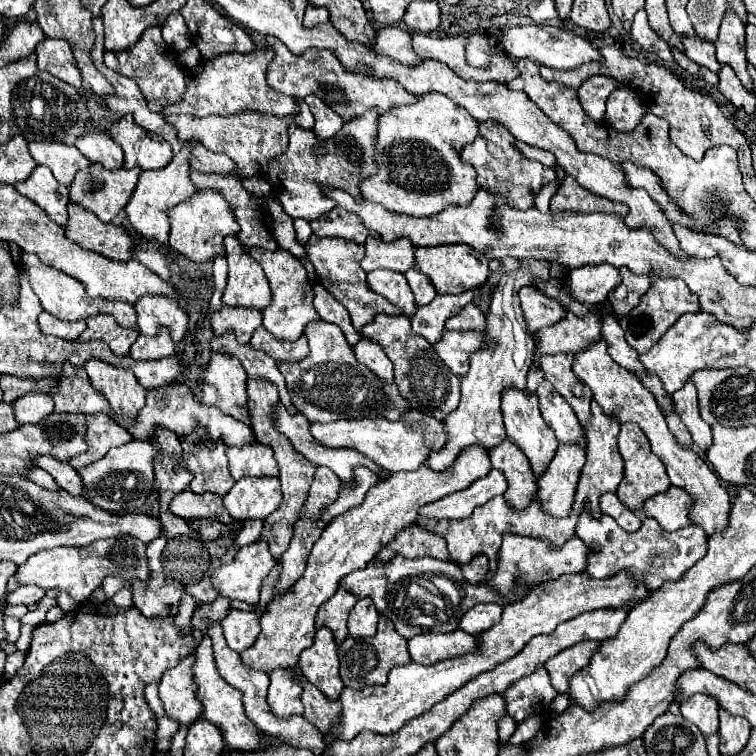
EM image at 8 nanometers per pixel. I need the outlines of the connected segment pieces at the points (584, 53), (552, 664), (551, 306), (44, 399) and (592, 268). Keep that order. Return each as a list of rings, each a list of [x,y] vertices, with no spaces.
[[[518,25],[518,27],[504,27],[502,31],[502,47],[506,55],[514,59],[532,59],[538,65],[556,67],[556,69],[572,69],[592,59],[600,59],[598,49],[594,49],[586,39],[576,35],[574,31],[566,31],[552,25]]]
[[[586,641],[586,643],[576,643],[564,651],[560,651],[558,655],[550,657],[544,667],[550,675],[550,681],[552,681],[552,687],[558,691],[558,693],[568,693],[570,689],[570,683],[568,679],[578,673],[580,669],[588,667],[592,655],[600,649],[600,643],[598,641]]]
[[[524,287],[524,289],[520,289],[518,295],[520,295],[520,303],[522,303],[522,311],[524,311],[528,331],[532,335],[534,343],[538,345],[536,331],[542,327],[548,327],[552,323],[558,323],[558,319],[566,315],[566,309],[556,299],[542,295],[534,287]]]
[[[32,393],[16,399],[12,407],[14,407],[16,421],[20,425],[28,425],[28,423],[40,423],[46,415],[50,415],[54,411],[54,401],[48,395]]]
[[[608,263],[584,265],[568,273],[568,287],[574,299],[588,305],[600,305],[608,293],[620,285],[620,273]]]

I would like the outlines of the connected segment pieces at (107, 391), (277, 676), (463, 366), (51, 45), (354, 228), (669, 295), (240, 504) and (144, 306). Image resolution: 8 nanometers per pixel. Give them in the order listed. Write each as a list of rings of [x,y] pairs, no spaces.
[[[90,359],[86,363],[86,373],[92,387],[106,397],[110,409],[122,419],[136,419],[138,411],[144,407],[146,389],[136,383],[132,371],[112,367],[104,361]]]
[[[288,667],[288,669],[276,669],[270,673],[270,689],[268,689],[268,703],[272,711],[278,717],[288,717],[296,713],[304,713],[300,695],[302,695],[302,683],[298,681],[300,669]]]
[[[442,331],[442,337],[440,341],[436,341],[434,351],[436,355],[458,375],[458,377],[464,377],[468,373],[468,357],[482,347],[482,341],[484,341],[486,333],[476,333],[476,331],[464,331],[464,333],[458,333],[458,331]]]
[[[44,39],[36,45],[38,69],[46,71],[64,83],[76,87],[82,93],[82,75],[72,55],[68,41],[64,39]]]
[[[334,207],[328,215],[312,221],[310,227],[316,237],[342,237],[358,245],[362,245],[368,236],[379,237],[376,232],[364,227],[358,215],[348,213],[344,207]]]
[[[652,277],[652,287],[650,291],[644,295],[644,299],[640,299],[640,305],[634,307],[626,317],[620,317],[618,323],[626,333],[626,341],[630,347],[634,347],[640,355],[650,351],[648,347],[652,347],[666,331],[668,327],[672,327],[680,315],[684,313],[698,313],[700,311],[700,303],[698,297],[686,287],[686,283],[682,279],[656,279]]]
[[[244,477],[224,495],[224,507],[232,519],[266,519],[282,503],[276,477]]]
[[[146,295],[136,303],[138,327],[142,335],[156,335],[160,327],[166,327],[174,343],[180,343],[188,331],[188,315],[172,303],[172,299]]]

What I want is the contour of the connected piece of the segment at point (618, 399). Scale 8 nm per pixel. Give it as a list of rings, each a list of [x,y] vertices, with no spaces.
[[[592,343],[586,349],[578,351],[574,355],[574,365],[572,371],[574,375],[586,383],[592,393],[594,393],[594,401],[610,415],[616,413],[620,423],[636,423],[644,435],[648,437],[652,451],[662,459],[662,463],[666,465],[666,473],[670,477],[670,483],[674,487],[684,489],[692,499],[692,507],[690,507],[690,521],[698,527],[702,527],[706,531],[706,537],[712,537],[716,533],[722,533],[728,527],[728,513],[730,513],[730,497],[728,493],[720,487],[718,477],[710,471],[710,467],[704,463],[704,459],[700,459],[692,449],[682,449],[674,435],[670,433],[664,415],[660,415],[660,407],[656,407],[656,399],[652,399],[652,395],[648,395],[648,391],[644,391],[644,387],[640,387],[640,381],[634,379],[634,375],[630,371],[624,371],[624,367],[620,367],[618,363],[612,361],[612,357],[606,351],[606,343]]]

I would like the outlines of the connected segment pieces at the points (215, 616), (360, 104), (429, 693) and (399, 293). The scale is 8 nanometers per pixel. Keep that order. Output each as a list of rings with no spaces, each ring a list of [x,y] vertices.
[[[218,597],[214,603],[198,605],[194,611],[191,624],[204,633],[211,622],[220,623],[224,619],[224,615],[228,615],[228,609],[230,609],[230,601],[224,597]]]
[[[266,37],[268,47],[274,51],[274,59],[268,67],[270,73],[266,73],[266,81],[272,89],[290,95],[290,97],[306,97],[306,95],[320,95],[324,103],[328,103],[344,121],[354,119],[356,115],[362,115],[368,107],[376,107],[380,115],[388,111],[394,103],[410,103],[414,95],[404,91],[396,81],[392,79],[368,79],[366,75],[346,71],[342,63],[326,49],[308,49],[302,55],[294,55],[280,39]]]
[[[576,573],[576,575],[562,575],[556,581],[540,583],[536,585],[522,601],[516,601],[512,605],[504,607],[500,623],[490,627],[488,631],[482,631],[478,637],[478,651],[466,653],[460,657],[444,659],[434,665],[418,665],[408,663],[402,667],[394,667],[388,675],[386,685],[376,687],[364,687],[360,691],[352,691],[350,687],[344,687],[340,695],[342,703],[342,719],[338,727],[332,727],[328,735],[324,735],[326,743],[332,745],[334,741],[350,741],[360,731],[372,731],[380,735],[388,735],[398,731],[406,721],[426,713],[434,703],[456,691],[458,687],[466,685],[470,679],[478,677],[484,671],[492,671],[496,665],[512,659],[518,655],[526,643],[536,635],[550,635],[560,623],[574,619],[580,613],[594,611],[594,609],[606,609],[606,607],[624,607],[624,603],[632,599],[644,601],[650,595],[650,591],[640,583],[628,577],[626,573],[618,573],[608,579],[592,579],[590,575]]]
[[[376,269],[366,275],[366,283],[368,283],[368,287],[372,287],[374,293],[386,297],[390,303],[404,309],[404,313],[408,317],[414,315],[414,311],[416,311],[414,295],[406,283],[404,273],[396,273],[390,269]]]

